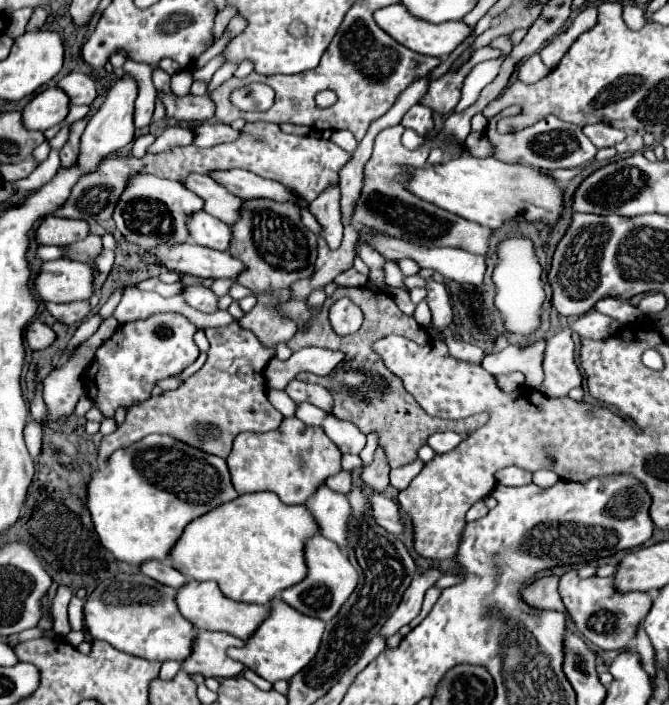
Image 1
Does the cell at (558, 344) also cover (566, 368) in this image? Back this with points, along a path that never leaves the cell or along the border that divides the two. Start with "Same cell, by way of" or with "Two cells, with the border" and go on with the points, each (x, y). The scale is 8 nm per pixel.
Same cell, by way of (562, 356)

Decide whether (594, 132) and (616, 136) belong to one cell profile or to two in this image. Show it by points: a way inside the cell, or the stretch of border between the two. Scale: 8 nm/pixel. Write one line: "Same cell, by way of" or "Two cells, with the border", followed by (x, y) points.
Same cell, by way of (605, 132)

